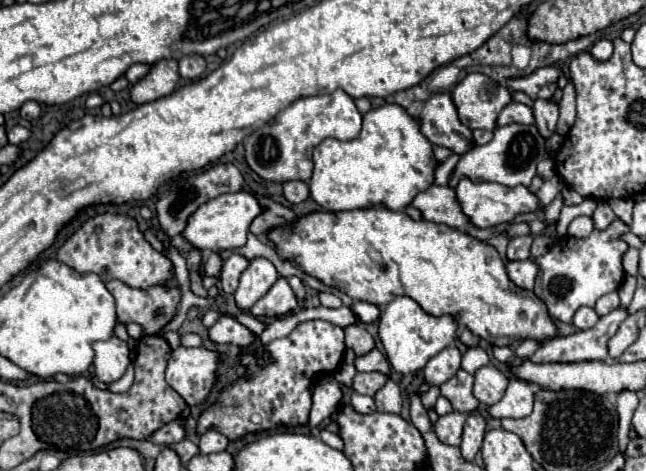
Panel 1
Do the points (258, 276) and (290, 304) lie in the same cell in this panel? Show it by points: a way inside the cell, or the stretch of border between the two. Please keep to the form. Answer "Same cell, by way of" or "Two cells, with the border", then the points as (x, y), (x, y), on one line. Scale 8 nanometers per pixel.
Two cells, with the border (249, 312), (250, 308), (264, 294), (268, 293), (268, 290), (272, 288), (279, 277)

